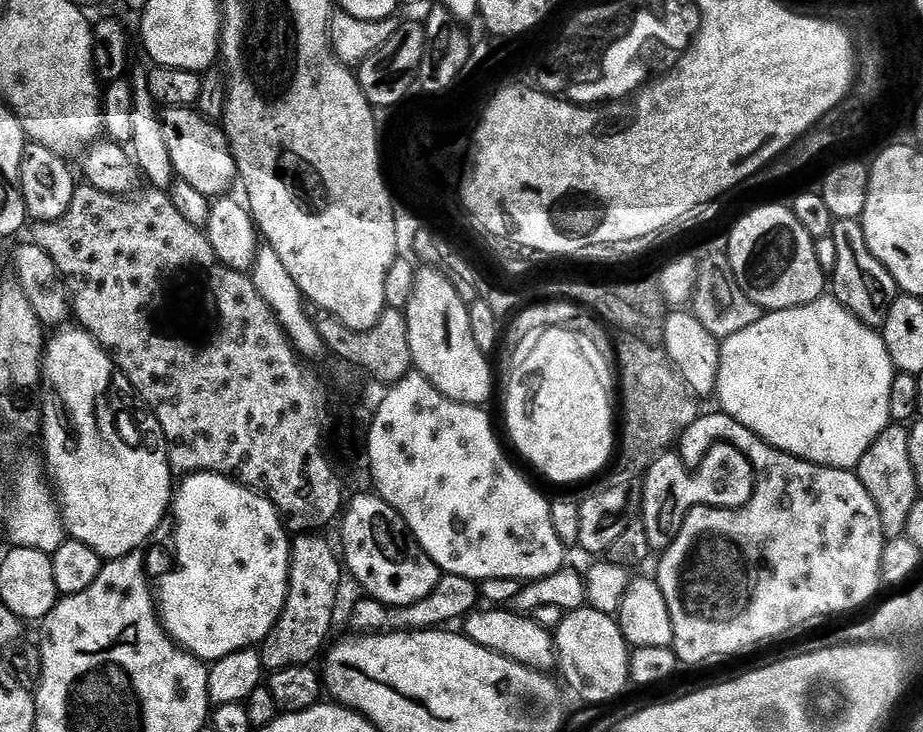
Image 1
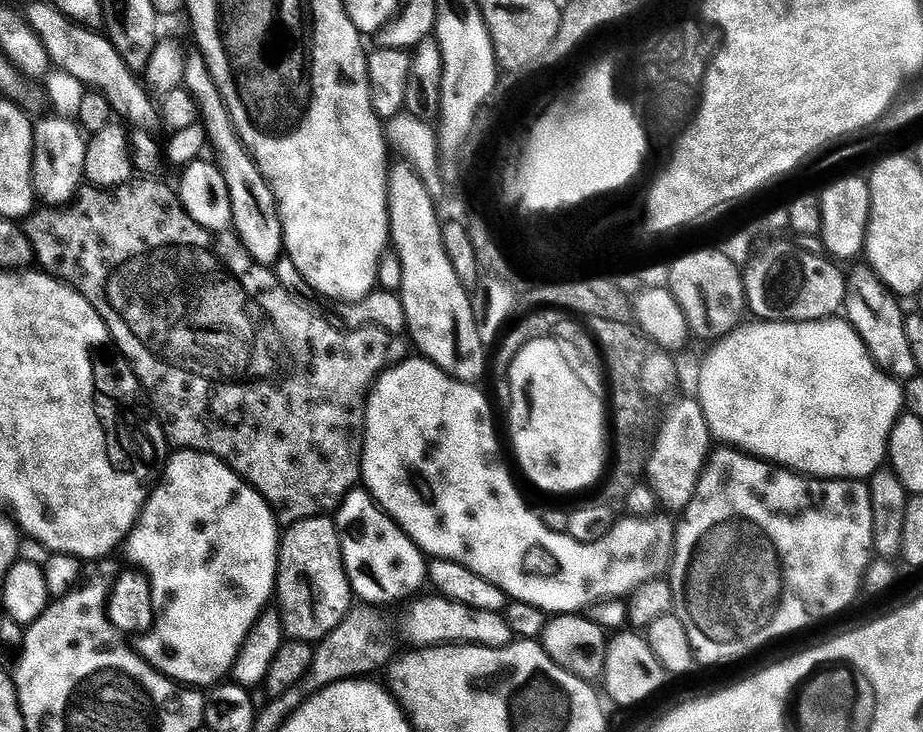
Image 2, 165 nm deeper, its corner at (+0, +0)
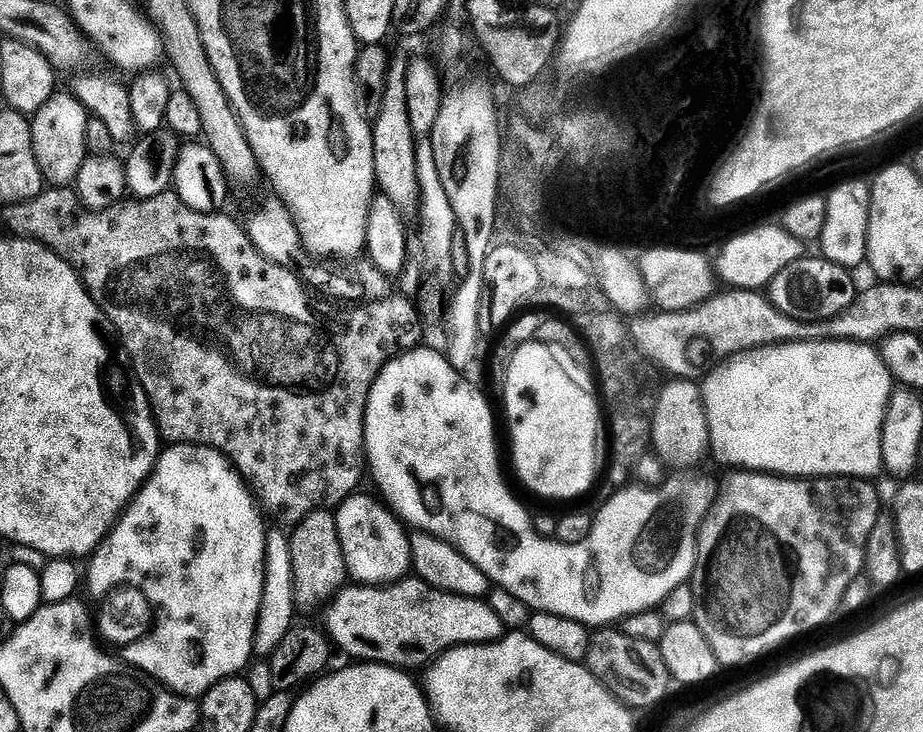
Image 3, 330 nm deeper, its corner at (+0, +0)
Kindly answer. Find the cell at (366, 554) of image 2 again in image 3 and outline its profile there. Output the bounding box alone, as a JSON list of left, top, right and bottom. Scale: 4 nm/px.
[334,495,412,586]

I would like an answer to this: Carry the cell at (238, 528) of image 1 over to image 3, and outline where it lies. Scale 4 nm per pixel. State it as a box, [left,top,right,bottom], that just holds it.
[86,444,268,698]

